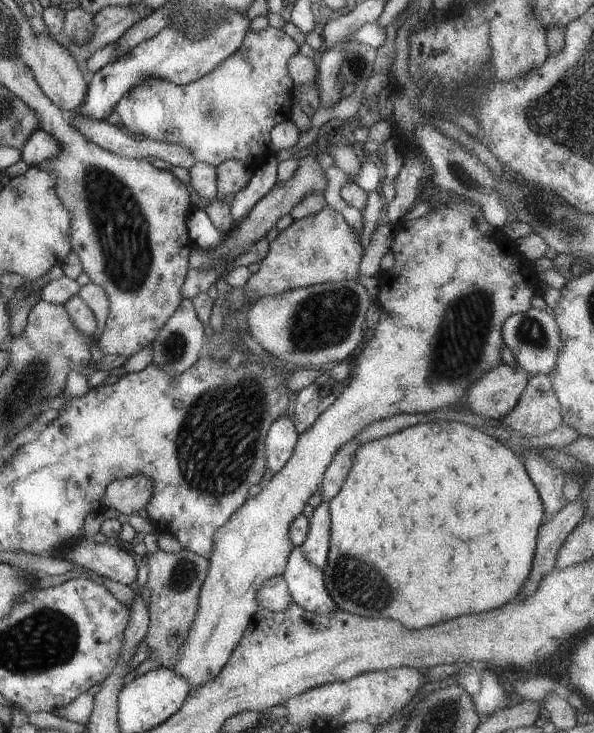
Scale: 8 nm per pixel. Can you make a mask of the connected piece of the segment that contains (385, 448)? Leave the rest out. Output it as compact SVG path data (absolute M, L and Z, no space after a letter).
M434 421L415 424L404 428L401 432L383 436L379 440L371 440L359 444L353 454L349 472L329 504L329 541L325 568L322 578L325 591L335 605L347 614L361 618L391 618L403 624L405 628L419 629L432 626L460 615L483 613L511 601L520 592L523 582L532 568L532 560L536 548L538 529L543 524L543 505L535 486L520 461L518 455L505 448L497 439L487 436L484 430L477 429L461 422Z

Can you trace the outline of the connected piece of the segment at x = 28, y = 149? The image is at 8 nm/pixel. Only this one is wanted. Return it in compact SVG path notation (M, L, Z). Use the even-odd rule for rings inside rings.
M35 130L21 148L21 160L29 166L37 166L39 162L47 162L61 152L57 140L43 130Z

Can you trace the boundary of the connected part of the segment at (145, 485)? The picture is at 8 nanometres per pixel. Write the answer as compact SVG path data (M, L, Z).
M141 474L111 480L103 494L102 510L111 508L126 516L143 513L151 492L151 480Z

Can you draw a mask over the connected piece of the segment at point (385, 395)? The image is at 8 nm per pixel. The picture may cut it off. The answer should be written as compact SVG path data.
M449 198L421 218L399 220L393 225L389 252L393 254L393 268L379 273L377 294L372 298L372 304L379 311L379 322L351 364L352 370L343 392L309 429L300 434L289 460L273 474L261 492L247 499L223 526L217 528L193 622L187 628L177 658L166 667L181 676L189 684L190 691L219 674L258 610L255 602L257 588L269 576L280 576L285 571L289 552L294 548L287 534L289 522L302 512L308 498L314 494L333 454L373 421L399 414L430 412L433 408L443 409L443 406L449 408L450 404L462 402L473 382L477 382L489 368L502 363L501 326L505 318L528 310L531 298L540 294L539 287L543 284L531 262L518 252L514 241L500 230L491 228L483 218L481 208L468 200Z

